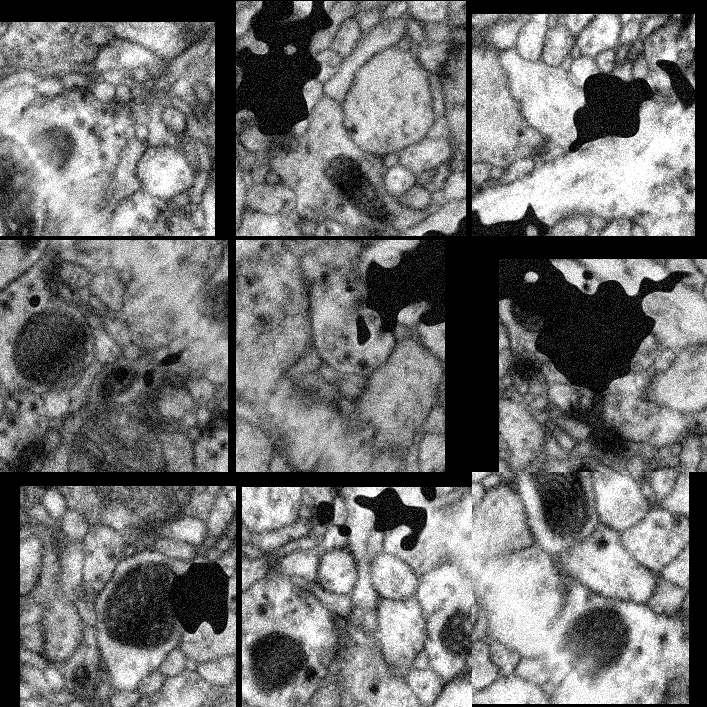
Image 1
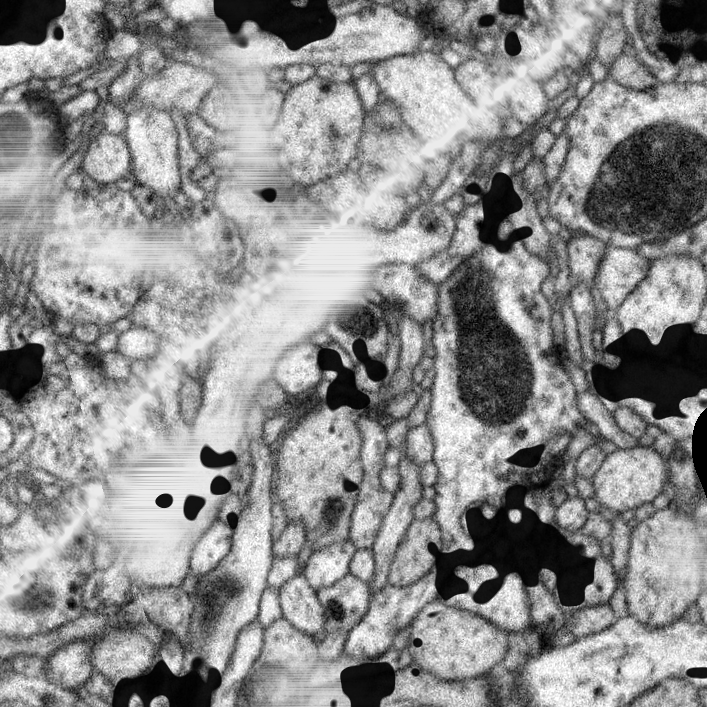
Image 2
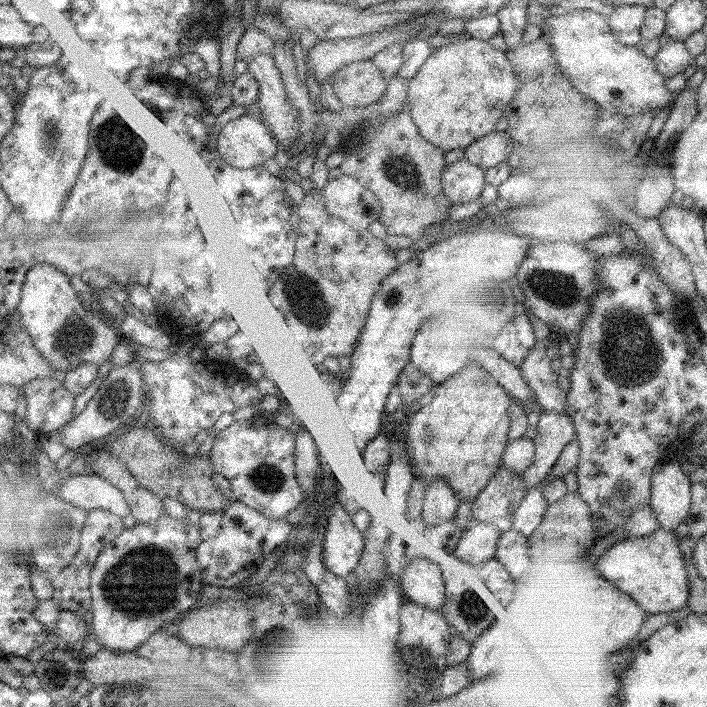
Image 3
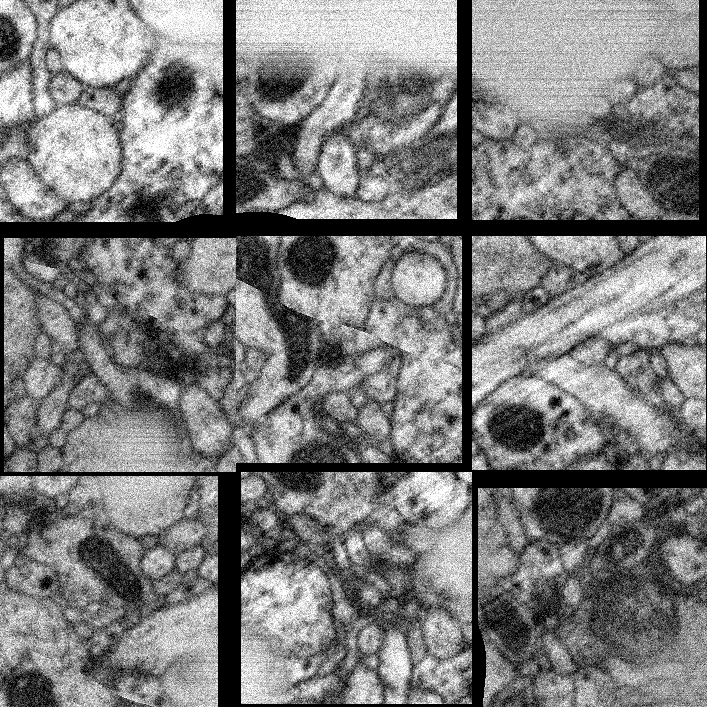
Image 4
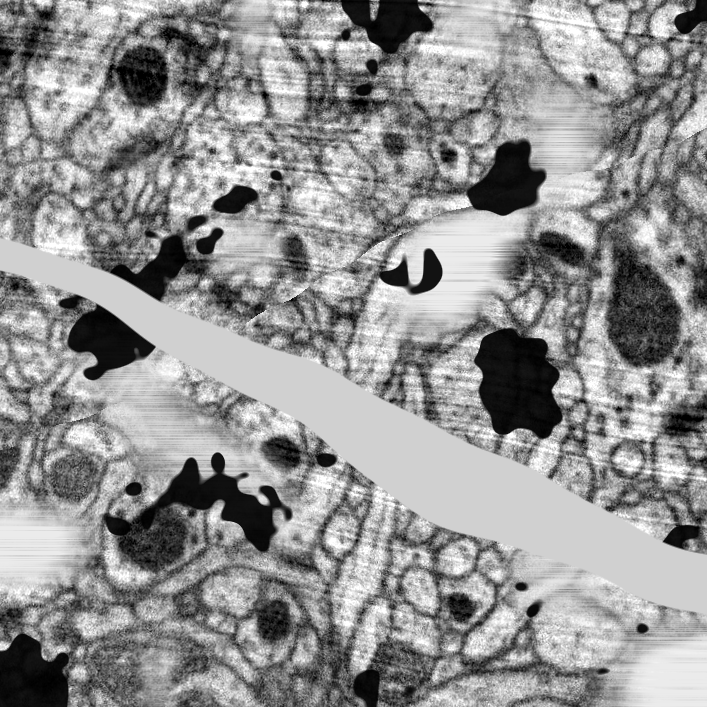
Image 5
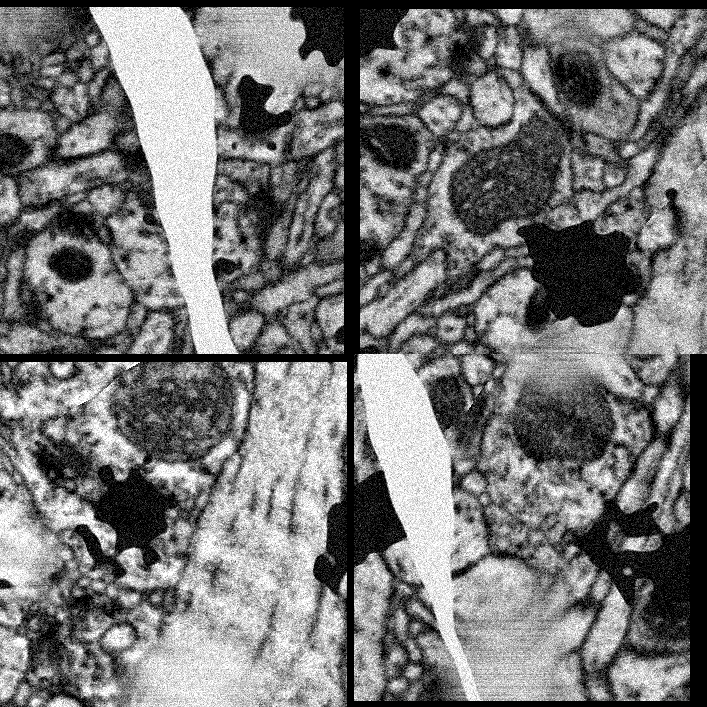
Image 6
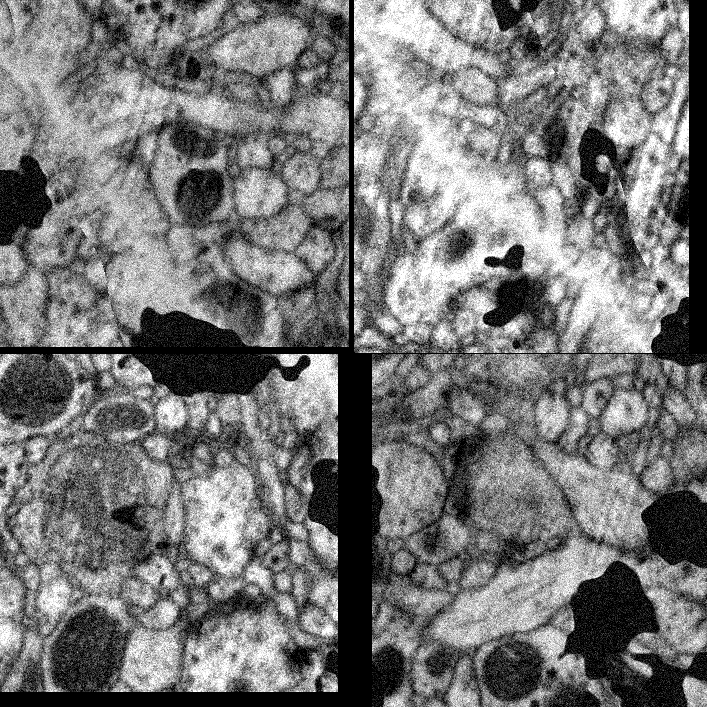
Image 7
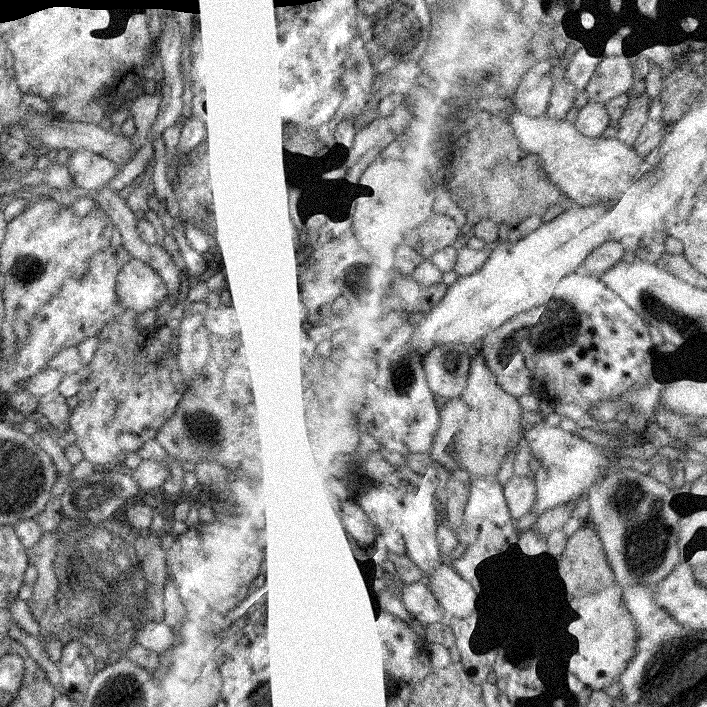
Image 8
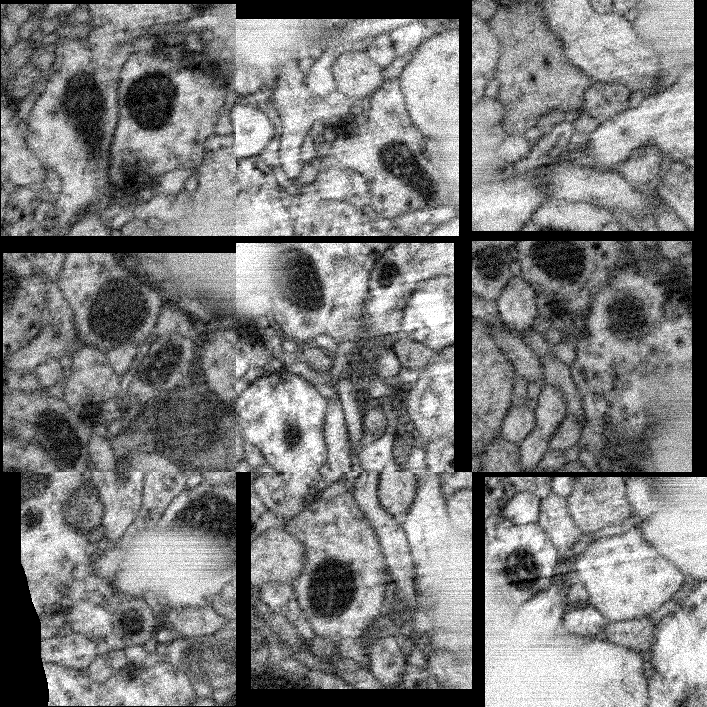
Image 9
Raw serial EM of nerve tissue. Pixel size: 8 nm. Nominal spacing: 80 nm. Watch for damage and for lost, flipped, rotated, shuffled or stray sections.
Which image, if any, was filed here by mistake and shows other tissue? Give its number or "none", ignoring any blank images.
6

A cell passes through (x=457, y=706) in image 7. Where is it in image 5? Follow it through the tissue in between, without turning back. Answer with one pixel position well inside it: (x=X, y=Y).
(x=524, y=309)

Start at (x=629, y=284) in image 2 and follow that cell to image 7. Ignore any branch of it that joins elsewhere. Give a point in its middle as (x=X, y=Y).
(x=682, y=623)

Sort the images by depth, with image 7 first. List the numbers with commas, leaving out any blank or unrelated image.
7, 8, 1, 4, 9, 3, 5, 2

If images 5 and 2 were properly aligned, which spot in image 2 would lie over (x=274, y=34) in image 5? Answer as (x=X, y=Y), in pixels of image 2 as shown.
(x=138, y=89)

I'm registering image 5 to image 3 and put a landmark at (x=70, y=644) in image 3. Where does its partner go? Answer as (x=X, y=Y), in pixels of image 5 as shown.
(x=74, y=598)

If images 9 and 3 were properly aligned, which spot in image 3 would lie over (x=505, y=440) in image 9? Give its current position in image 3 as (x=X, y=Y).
(x=499, y=472)

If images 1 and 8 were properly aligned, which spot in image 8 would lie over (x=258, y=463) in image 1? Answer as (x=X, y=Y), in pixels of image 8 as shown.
(x=250, y=547)

